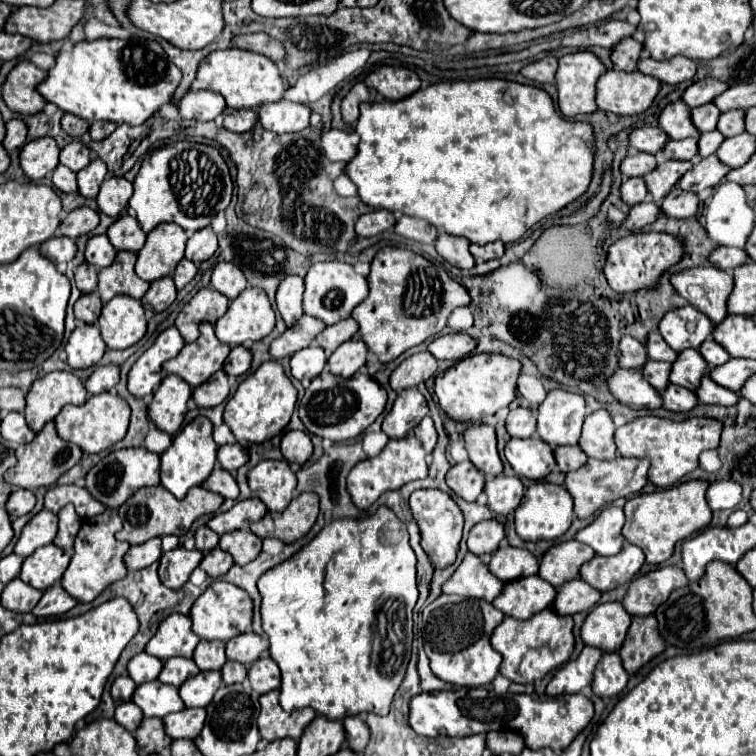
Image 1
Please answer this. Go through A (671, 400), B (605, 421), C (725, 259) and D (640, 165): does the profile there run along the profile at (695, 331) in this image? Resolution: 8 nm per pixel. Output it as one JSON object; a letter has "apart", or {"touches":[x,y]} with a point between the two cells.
{"A":"apart","B":"apart","C":"apart","D":"apart"}

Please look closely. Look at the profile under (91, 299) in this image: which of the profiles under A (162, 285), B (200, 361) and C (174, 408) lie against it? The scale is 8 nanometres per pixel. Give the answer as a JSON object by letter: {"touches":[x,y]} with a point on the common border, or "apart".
{"A":"apart","B":"apart","C":"apart"}

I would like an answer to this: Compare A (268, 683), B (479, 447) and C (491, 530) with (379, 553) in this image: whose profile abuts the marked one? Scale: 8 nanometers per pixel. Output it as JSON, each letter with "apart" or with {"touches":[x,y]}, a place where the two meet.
{"A":{"touches":[278,668]},"B":"apart","C":"apart"}

